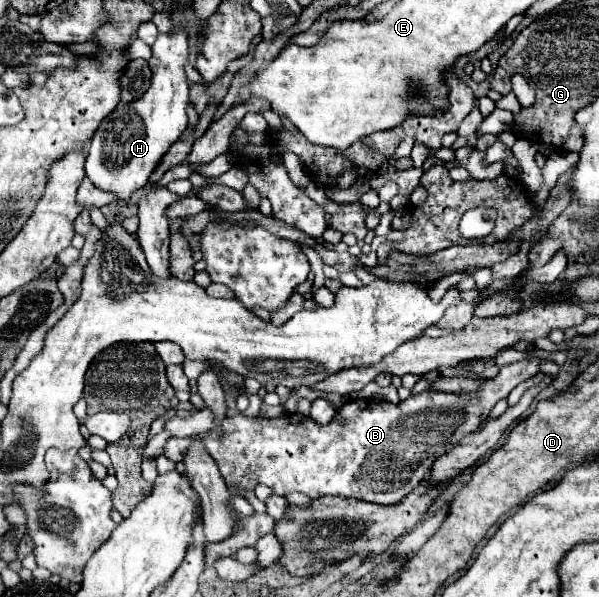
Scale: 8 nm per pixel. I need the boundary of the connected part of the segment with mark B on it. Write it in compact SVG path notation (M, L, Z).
M525 359L525 361L509 363L509 365L501 367L499 373L497 373L493 379L485 381L485 383L483 383L483 389L477 389L475 393L435 393L435 391L421 391L421 393L417 393L417 395L413 395L413 397L409 397L409 399L405 399L405 401L399 401L397 405L395 405L395 403L389 403L389 401L377 401L377 399L353 399L353 401L347 401L347 403L335 413L335 417L331 419L331 423L327 423L327 425L319 425L319 423L315 423L311 417L301 415L301 413L287 413L287 417L279 417L279 419L265 419L265 417L255 417L255 419L251 419L251 417L243 417L243 415L239 413L239 415L235 415L235 417L227 417L227 419L221 423L223 427L219 427L219 433L207 431L205 435L201 433L199 437L203 437L203 443L207 443L207 453L211 453L213 461L215 461L217 467L221 469L223 479L225 479L225 483L227 483L227 487L229 487L231 493L245 495L247 489L255 489L257 483L263 483L263 485L267 485L275 495L287 495L287 493L299 491L299 493L303 493L303 495L307 495L307 497L311 497L311 499L317 499L317 497L323 497L323 495L341 495L341 497L363 499L363 501L379 503L379 505L395 505L395 503L403 501L403 497L405 497L407 493L411 493L411 491L419 485L419 481L421 481L423 477L429 475L429 471L431 471L431 467L433 467L433 461L435 461L437 457L441 457L441 455L445 455L447 451L451 451L467 433L473 433L473 431L489 417L489 413L491 413L491 409L495 407L495 403L497 403L499 399L505 399L519 383L527 381L529 377L533 377L533 375L539 371L539 365L541 365L541 359Z

